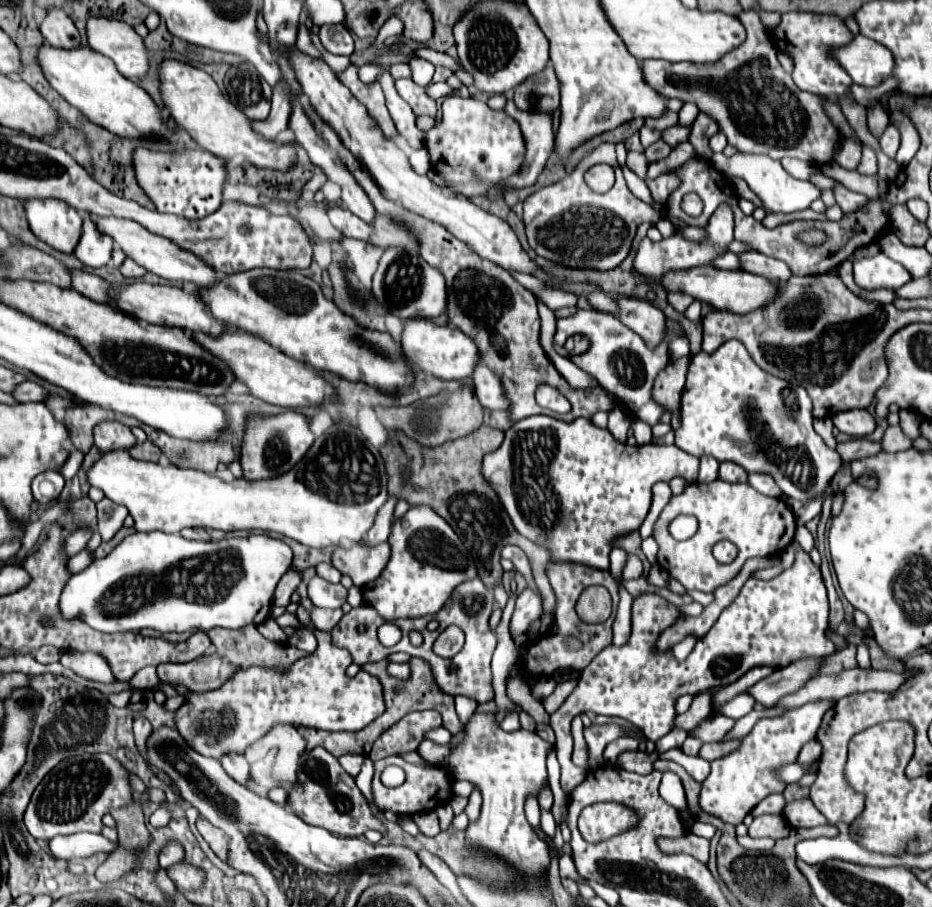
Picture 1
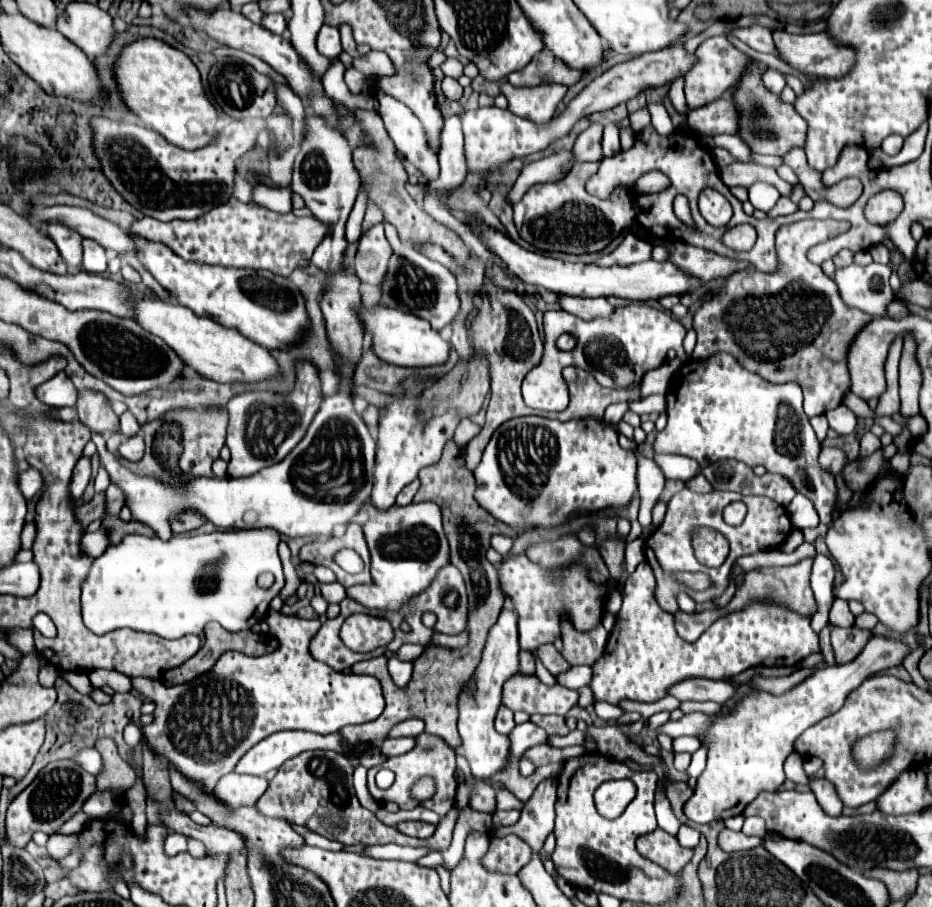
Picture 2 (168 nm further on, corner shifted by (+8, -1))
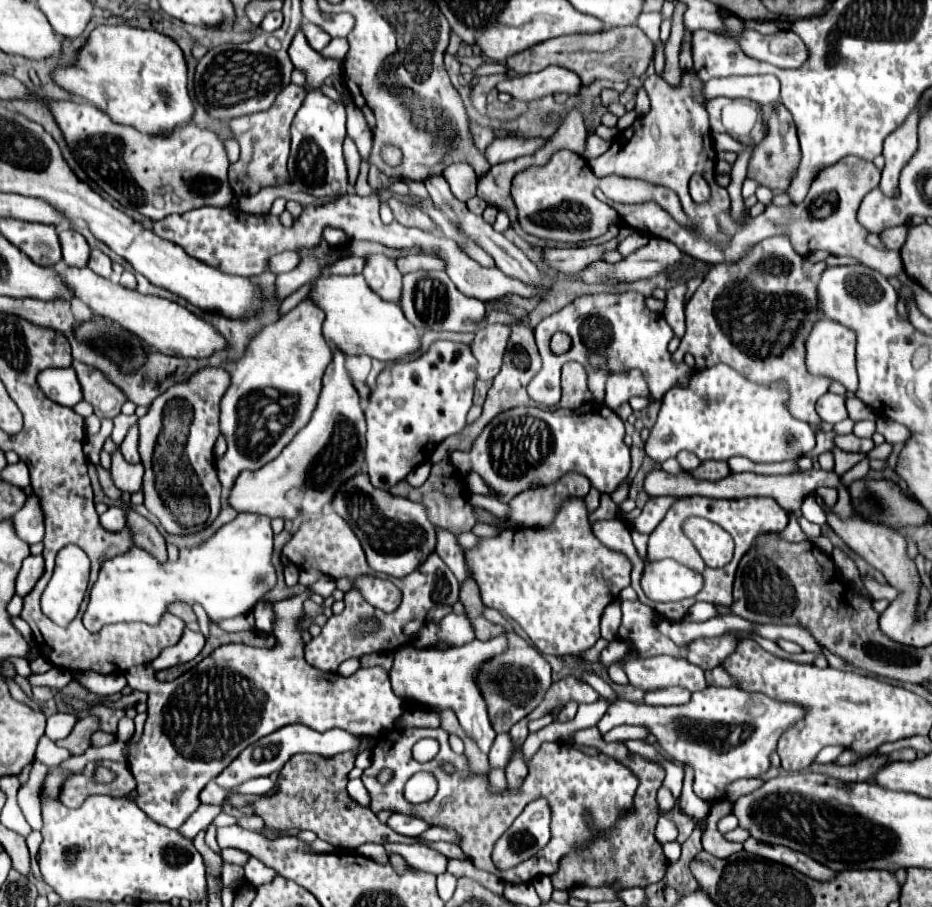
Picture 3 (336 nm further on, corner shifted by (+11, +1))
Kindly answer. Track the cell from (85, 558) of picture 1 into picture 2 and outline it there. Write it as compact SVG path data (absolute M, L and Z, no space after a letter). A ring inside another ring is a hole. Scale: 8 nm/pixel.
M99 528L97 532L89 534L85 532L83 538L81 538L81 552L89 558L97 558L105 548L109 546L109 540L107 540L107 532L105 528Z

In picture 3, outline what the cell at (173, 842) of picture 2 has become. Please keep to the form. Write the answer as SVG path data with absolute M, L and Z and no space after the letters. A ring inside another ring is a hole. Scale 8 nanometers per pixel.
M200 804L200 808L196 808L196 812L188 818L188 822L180 828L180 834L188 836L188 838L194 838L200 830L208 828L208 824L224 810L224 804L220 806L214 806L214 804Z

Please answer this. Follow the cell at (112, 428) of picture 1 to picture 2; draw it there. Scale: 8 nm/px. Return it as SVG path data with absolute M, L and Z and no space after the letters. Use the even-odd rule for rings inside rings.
M83 392L77 400L77 412L79 412L79 420L85 426L89 426L91 432L103 436L119 432L119 418L109 408L107 398L97 392Z

